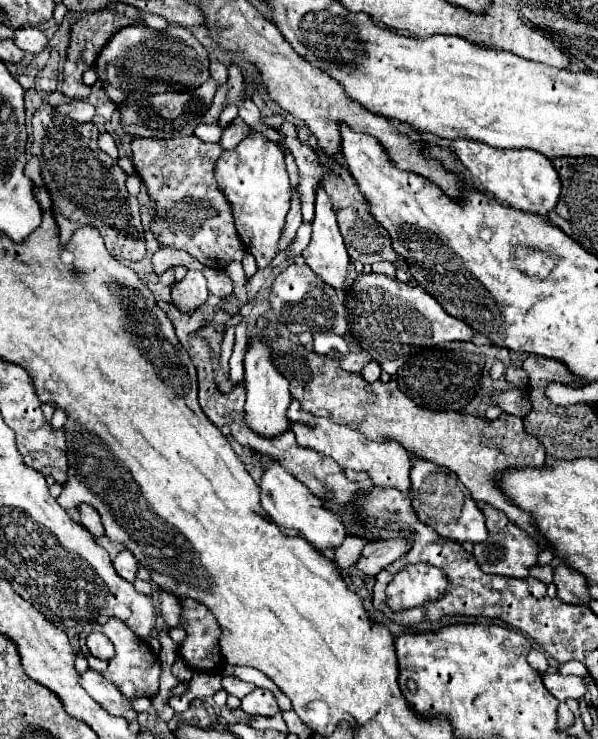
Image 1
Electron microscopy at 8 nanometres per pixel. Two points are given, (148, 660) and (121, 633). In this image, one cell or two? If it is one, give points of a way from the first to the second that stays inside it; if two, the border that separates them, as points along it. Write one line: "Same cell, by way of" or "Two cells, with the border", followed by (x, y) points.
Same cell, by way of (127, 656)

